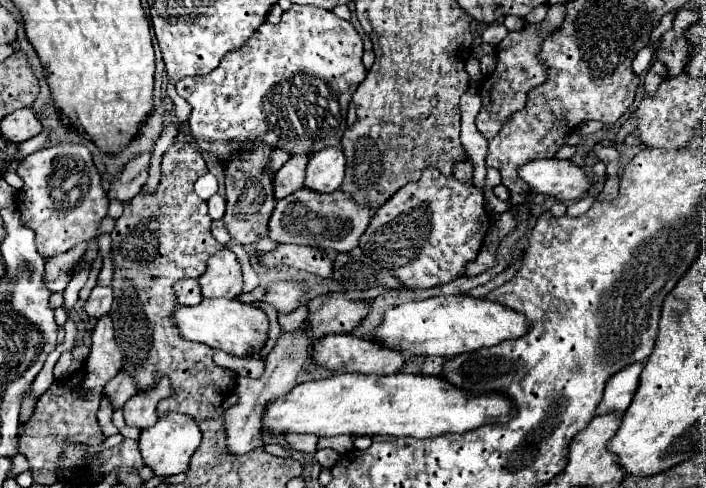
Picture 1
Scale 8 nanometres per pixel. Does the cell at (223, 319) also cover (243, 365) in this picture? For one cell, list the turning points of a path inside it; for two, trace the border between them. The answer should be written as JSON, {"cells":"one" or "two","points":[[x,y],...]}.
{"cells":"two","points":[[213,349],[221,349],[222,351],[231,353],[232,355],[237,355],[238,357],[247,356]]}

